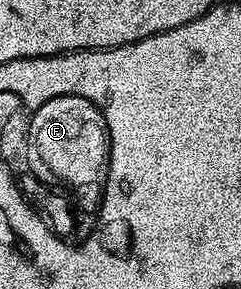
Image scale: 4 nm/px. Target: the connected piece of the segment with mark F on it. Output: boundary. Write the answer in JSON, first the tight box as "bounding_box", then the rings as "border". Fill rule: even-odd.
{"bounding_box":[28,93,114,249],"border":[[[82,93],[82,99],[48,103],[34,119],[28,151],[28,171],[32,179],[50,191],[50,199],[60,209],[82,209],[82,249],[102,229],[110,173],[114,173],[114,129],[110,129],[110,117],[106,117],[106,109],[101,107],[86,93]]]}

